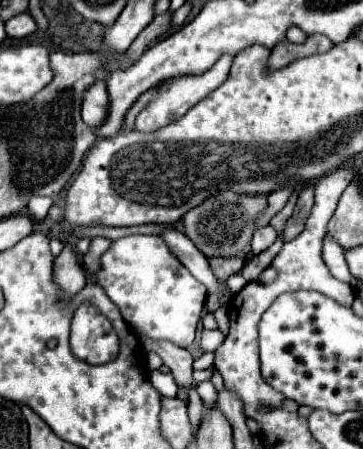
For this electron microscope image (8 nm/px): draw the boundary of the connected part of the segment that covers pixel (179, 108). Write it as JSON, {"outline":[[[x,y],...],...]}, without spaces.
{"outline":[[[224,56],[220,58],[220,62],[216,62],[210,70],[206,70],[204,74],[196,74],[196,76],[182,76],[182,78],[170,78],[164,82],[164,86],[160,88],[158,96],[148,104],[146,110],[142,110],[136,118],[136,130],[138,132],[156,132],[164,126],[168,126],[170,122],[182,118],[194,104],[198,104],[202,98],[206,98],[212,90],[216,90],[226,78],[228,78],[228,72],[230,72],[230,64],[232,64],[232,58]]]}

